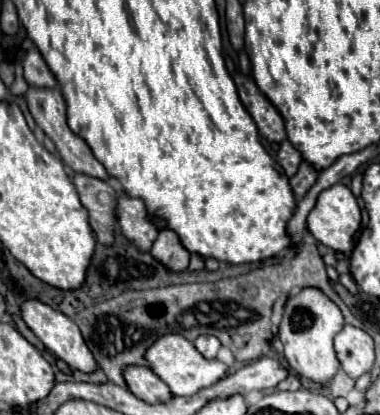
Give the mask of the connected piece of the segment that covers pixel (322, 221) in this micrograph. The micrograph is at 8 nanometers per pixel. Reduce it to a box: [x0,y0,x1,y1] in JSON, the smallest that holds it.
[307,183,361,253]

